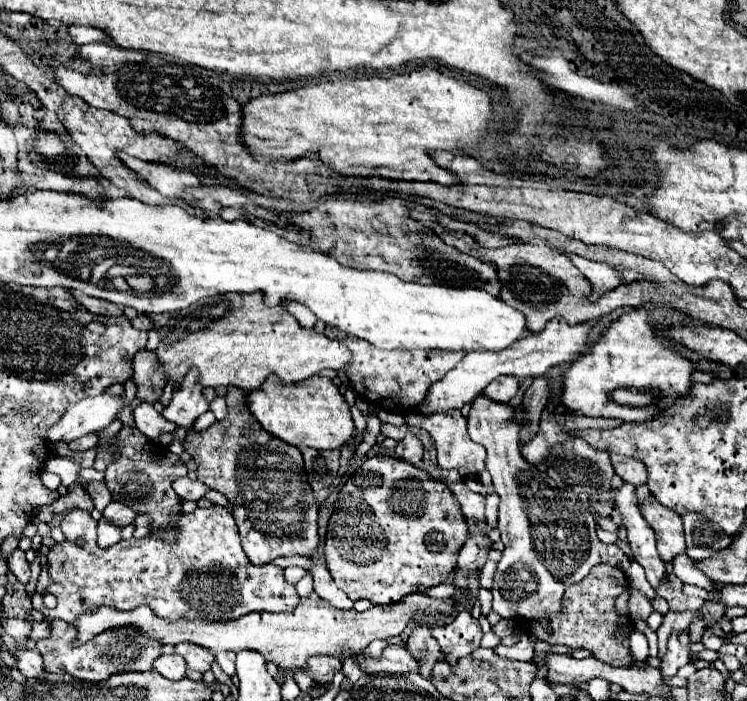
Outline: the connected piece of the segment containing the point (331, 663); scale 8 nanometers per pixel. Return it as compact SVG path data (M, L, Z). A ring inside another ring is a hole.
M311 657L307 669L303 669L315 683L325 685L333 681L333 675L341 669L341 661L335 657Z

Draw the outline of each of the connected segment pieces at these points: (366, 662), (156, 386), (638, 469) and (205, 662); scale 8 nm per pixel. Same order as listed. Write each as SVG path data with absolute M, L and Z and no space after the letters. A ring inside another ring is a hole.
M389 645L381 659L371 659L365 653L359 653L361 667L371 673L419 673L419 661L407 649L407 645Z
M139 351L135 353L135 359L133 359L133 381L137 383L139 391L137 391L137 397L141 397L143 401L147 403L153 403L161 389L165 387L165 375L161 371L161 361L157 359L157 353L155 351Z
M611 453L611 461L613 461L615 473L623 481L629 481L633 485L641 485L641 483L647 481L647 469L645 469L645 465L641 461L637 461L633 457L617 455L617 453Z
M179 643L179 645L175 647L175 653L179 653L179 655L185 657L189 669L197 669L197 671L201 671L201 673L209 671L211 665L213 665L213 661L215 661L215 659L213 659L213 653L211 653L209 649L205 649L205 647L201 647L201 645Z

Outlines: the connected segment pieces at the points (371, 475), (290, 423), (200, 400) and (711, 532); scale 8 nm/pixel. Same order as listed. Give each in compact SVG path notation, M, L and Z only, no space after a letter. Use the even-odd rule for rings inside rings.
M369 457L339 491L335 511L327 525L325 563L335 583L353 601L371 599L377 605L387 605L409 593L439 585L453 573L457 553L467 539L467 523L459 513L461 509L457 509L457 501L453 501L453 493L449 493L445 485L427 475L419 479L399 479L399 465L395 473L379 473L377 459L379 457Z
M269 375L263 383L265 385L247 393L245 405L265 431L283 439L285 443L299 449L339 449L355 435L349 405L329 377L315 375L311 379L285 385L277 375Z
M193 367L183 377L181 385L173 389L171 403L163 409L163 417L177 423L179 427L193 427L195 419L209 409L209 401L203 395L203 387L199 383L199 371Z
M693 511L685 513L683 525L685 525L685 539L687 539L687 555L695 561L707 559L707 555L725 549L731 541L731 537L725 535L719 525L715 525L701 513L693 513Z

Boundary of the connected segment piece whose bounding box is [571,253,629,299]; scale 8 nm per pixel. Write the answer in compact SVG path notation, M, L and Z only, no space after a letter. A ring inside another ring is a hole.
M571 253L571 261L593 283L593 297L595 299L597 299L597 295L603 295L605 291L617 287L617 279L629 279L619 269L587 261L587 259L583 259L579 255L573 255L573 253Z

